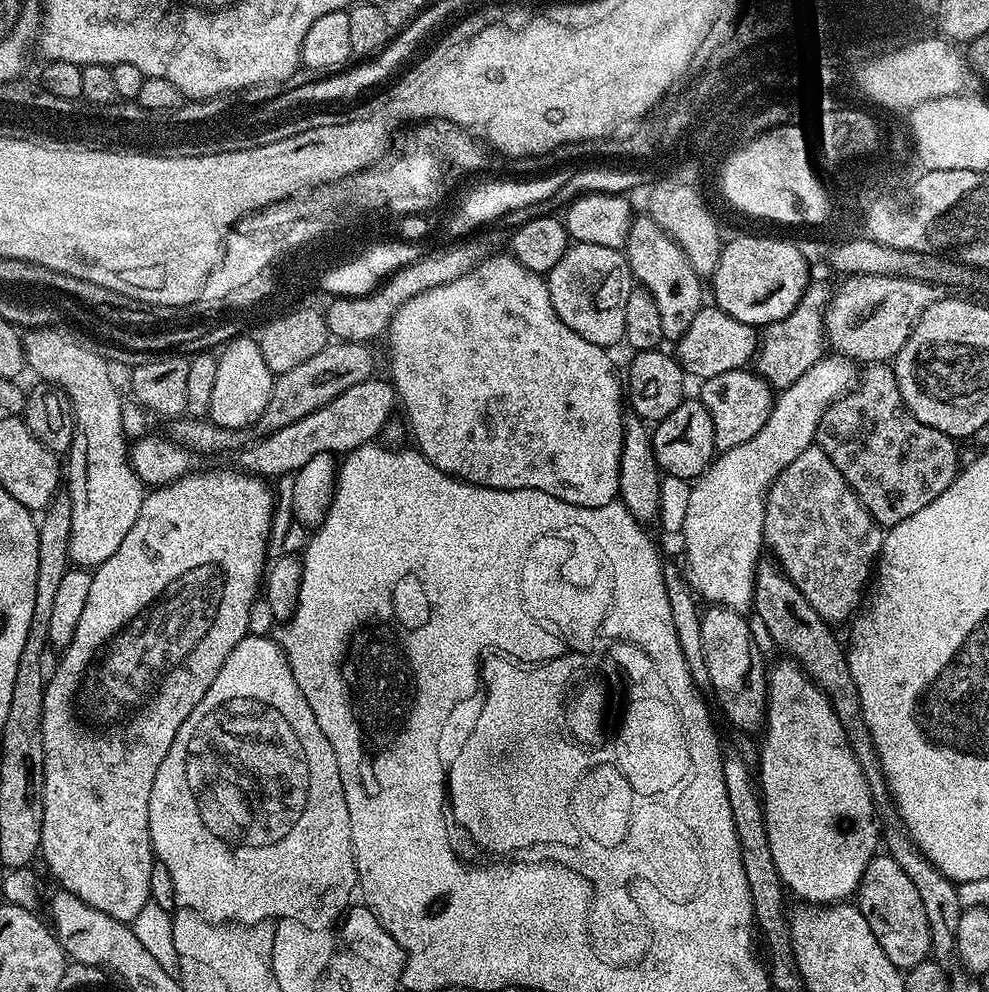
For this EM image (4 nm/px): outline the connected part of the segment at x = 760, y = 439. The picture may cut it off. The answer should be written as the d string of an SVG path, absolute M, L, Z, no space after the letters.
M826 354L820 358L798 381L788 388L779 389L772 401L770 418L750 442L742 442L742 446L734 446L730 450L720 452L709 464L708 469L697 476L690 490L690 502L686 509L685 526L682 533L684 540L684 564L688 583L692 585L697 597L712 606L729 608L744 614L751 609L754 582L756 581L756 565L762 558L760 547L765 547L764 538L764 498L768 487L782 474L782 470L802 450L813 447L818 422L824 411L840 397L853 391L859 384L859 367L846 356Z

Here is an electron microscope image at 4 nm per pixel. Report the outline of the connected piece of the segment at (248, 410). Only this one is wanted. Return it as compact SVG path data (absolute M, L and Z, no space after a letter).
M243 334L224 344L216 356L218 375L214 377L214 391L210 397L210 410L207 419L223 428L251 429L257 418L266 410L272 397L274 373L266 366L262 350L255 339Z

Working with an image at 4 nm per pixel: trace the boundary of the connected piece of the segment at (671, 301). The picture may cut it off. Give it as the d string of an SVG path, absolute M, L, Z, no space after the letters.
M647 214L637 215L630 226L630 234L626 238L623 251L628 257L628 265L639 287L647 290L658 306L658 315L662 322L662 334L665 341L675 342L690 330L690 322L699 314L706 304L706 288L702 278L690 266L690 258L672 240L671 234L662 230L658 222L654 222Z

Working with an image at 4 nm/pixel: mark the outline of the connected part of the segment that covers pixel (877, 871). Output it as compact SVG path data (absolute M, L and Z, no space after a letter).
M873 856L862 874L854 900L866 922L870 922L870 930L874 930L878 946L886 950L886 958L890 958L896 968L907 970L929 959L932 950L930 924L926 922L922 898L918 898L914 882L910 882L906 870L902 870L902 866L898 866L892 856Z

